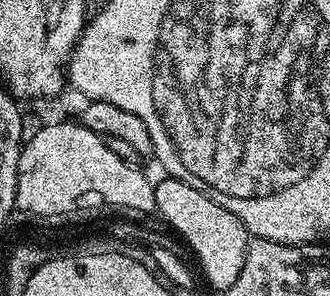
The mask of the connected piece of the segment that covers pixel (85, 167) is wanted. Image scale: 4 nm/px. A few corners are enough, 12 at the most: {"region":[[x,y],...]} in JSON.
{"region":[[72,122],[23,143],[17,207],[156,209],[153,179]]}

